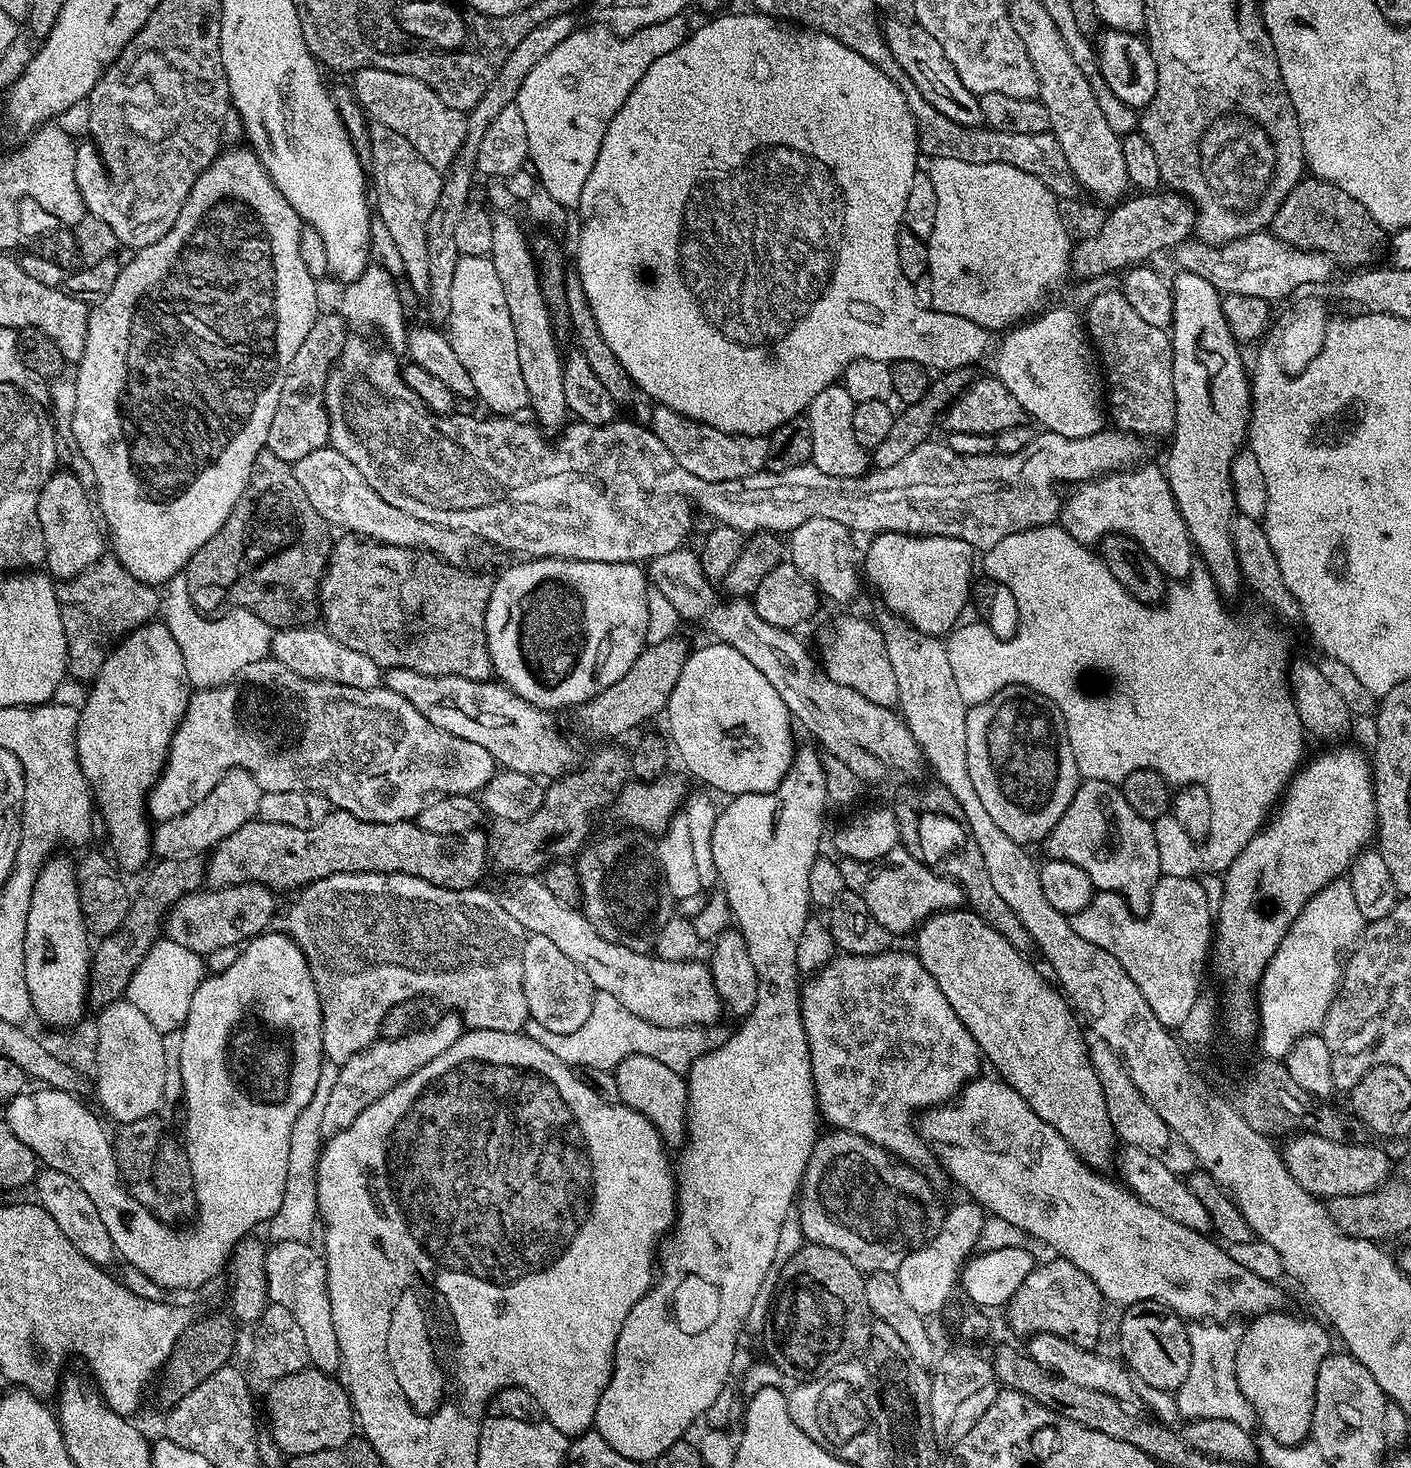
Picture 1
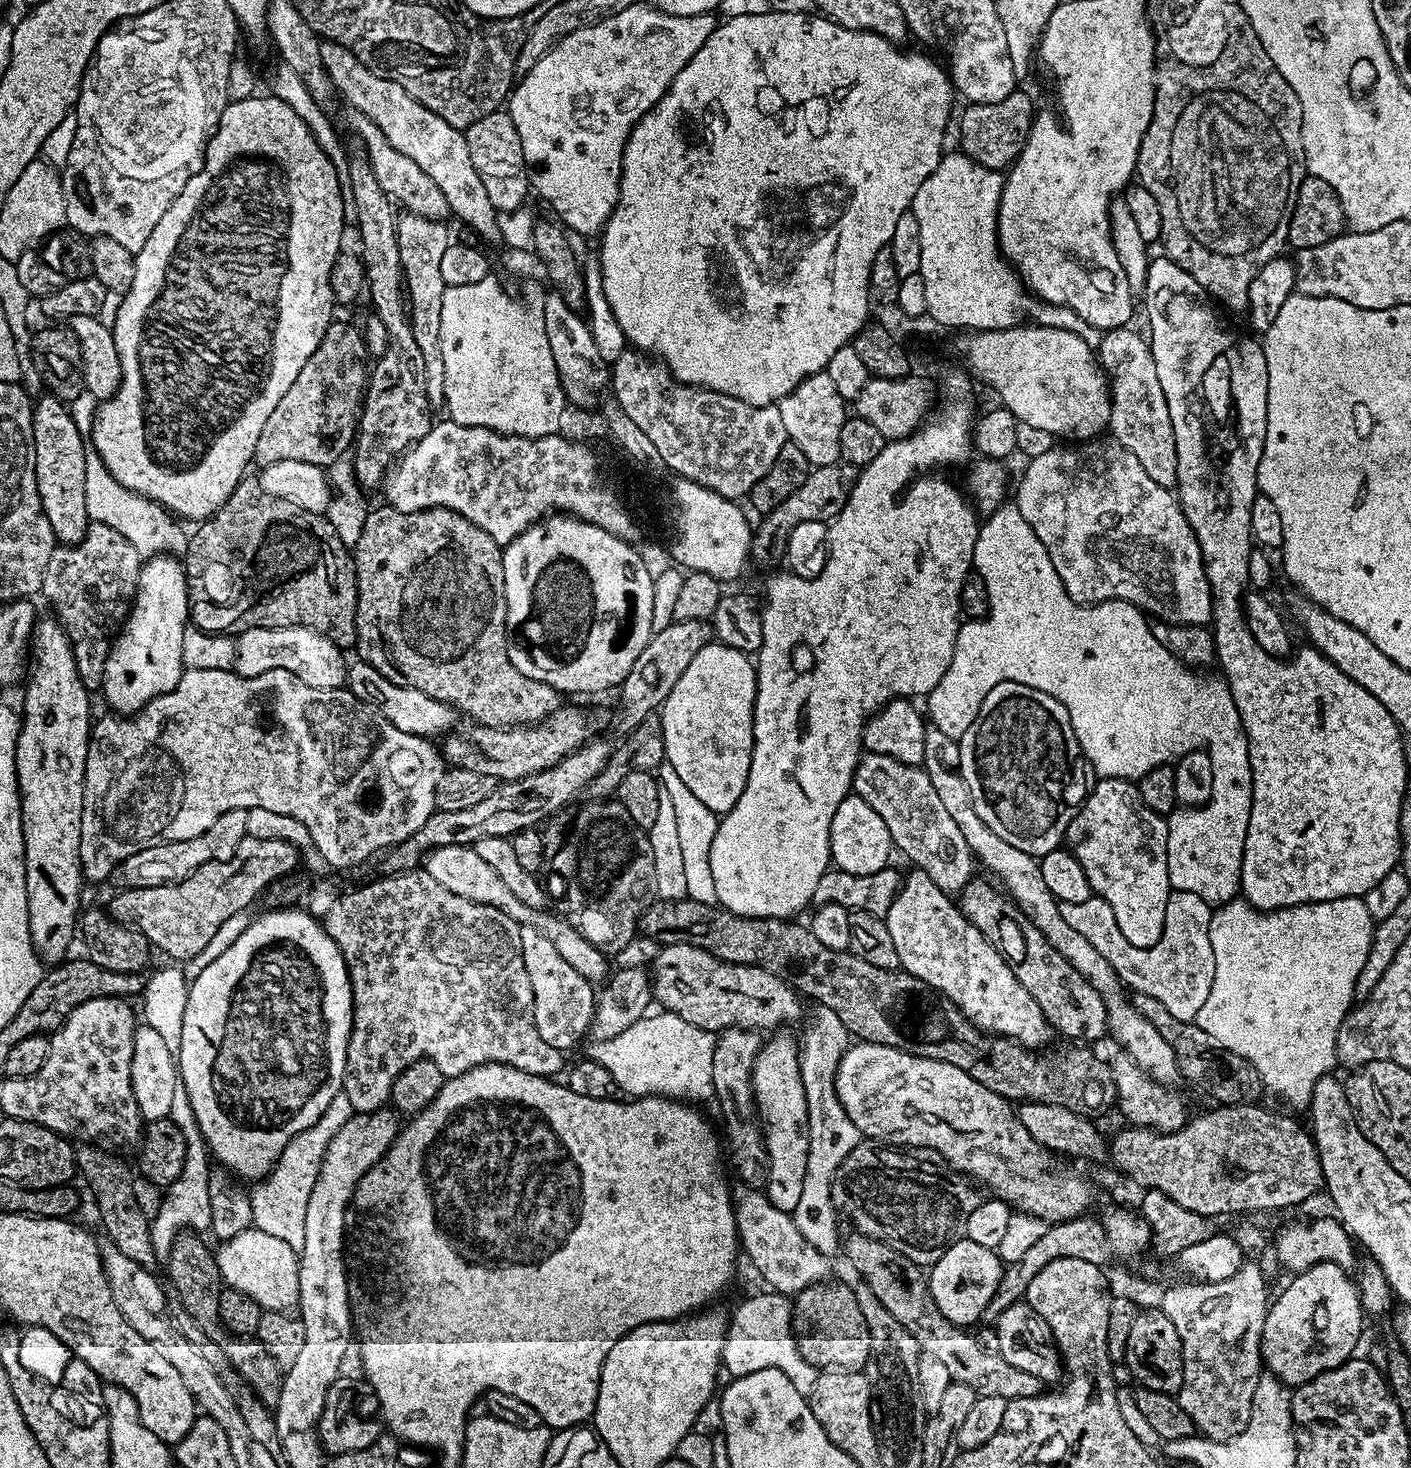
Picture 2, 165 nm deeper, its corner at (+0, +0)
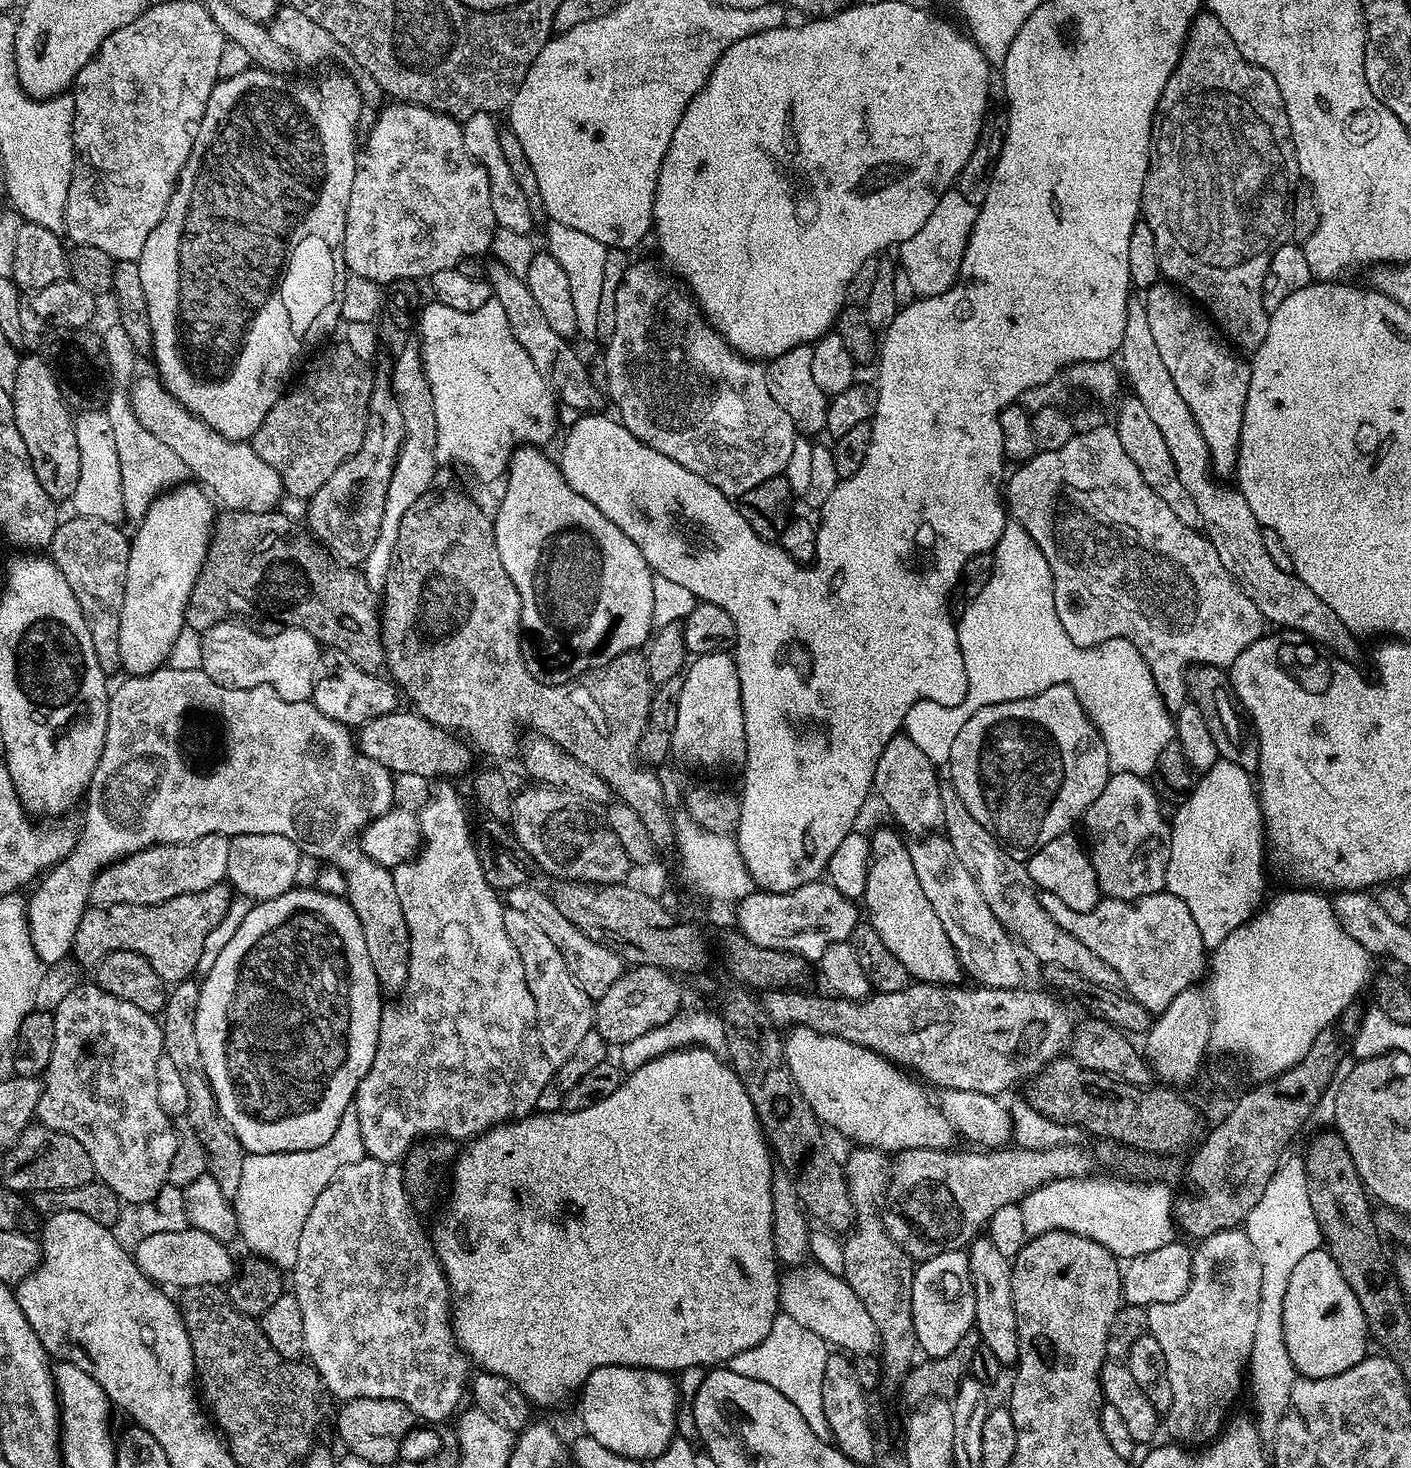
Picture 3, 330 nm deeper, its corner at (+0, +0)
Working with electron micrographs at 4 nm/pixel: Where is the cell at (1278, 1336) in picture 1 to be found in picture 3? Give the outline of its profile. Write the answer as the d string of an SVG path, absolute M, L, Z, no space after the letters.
M1323 1247L1306 1254L1306 1258L1298 1262L1294 1274L1290 1274L1290 1287L1286 1290L1286 1303L1283 1306L1283 1326L1286 1350L1290 1350L1290 1362L1294 1362L1301 1377L1309 1380L1342 1374L1342 1370L1350 1370L1350 1366L1358 1366L1358 1362L1362 1362L1370 1352L1370 1337L1362 1306L1359 1305L1358 1298L1354 1296L1350 1286L1346 1284L1338 1264Z

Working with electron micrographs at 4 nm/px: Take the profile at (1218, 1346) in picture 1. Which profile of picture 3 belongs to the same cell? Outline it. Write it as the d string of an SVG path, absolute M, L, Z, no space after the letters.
M1243 1227L1227 1228L1221 1232L1215 1232L1203 1237L1199 1241L1200 1245L1195 1245L1192 1258L1192 1281L1188 1283L1188 1288L1174 1302L1162 1302L1161 1304L1147 1305L1148 1309L1148 1330L1151 1336L1158 1338L1158 1344L1162 1346L1162 1352L1166 1354L1166 1374L1170 1382L1170 1406L1166 1413L1166 1432L1173 1436L1173 1441L1184 1446L1204 1446L1216 1439L1226 1427L1229 1419L1228 1411L1232 1408L1232 1403L1240 1396L1240 1379L1246 1376L1246 1365L1248 1356L1254 1346L1254 1329L1258 1322L1258 1298L1262 1298L1262 1262L1258 1262L1258 1250L1254 1250L1254 1242L1250 1242L1248 1233Z

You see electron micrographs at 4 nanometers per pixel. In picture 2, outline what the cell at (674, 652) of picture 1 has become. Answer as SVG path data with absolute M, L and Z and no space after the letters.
M561 706L552 715L537 724L522 724L519 728L486 728L468 726L465 732L453 730L443 737L442 755L453 768L474 770L488 774L495 782L521 780L530 774L538 774L574 754L597 735L600 720L584 708Z

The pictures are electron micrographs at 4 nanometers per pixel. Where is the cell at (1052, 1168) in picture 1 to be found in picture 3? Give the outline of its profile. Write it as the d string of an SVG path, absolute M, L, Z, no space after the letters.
M809 1028L791 1029L783 1037L783 1042L786 1062L790 1066L790 1074L794 1074L794 1082L798 1082L798 1090L802 1090L806 1102L810 1102L810 1110L814 1110L816 1117L829 1129L832 1127L834 1131L841 1132L844 1136L853 1136L857 1145L879 1148L880 1151L889 1154L899 1154L915 1148L948 1150L953 1147L952 1123L936 1107L933 1097L931 1095L928 1097L919 1088L921 1085L907 1071L901 1070L879 1053Z

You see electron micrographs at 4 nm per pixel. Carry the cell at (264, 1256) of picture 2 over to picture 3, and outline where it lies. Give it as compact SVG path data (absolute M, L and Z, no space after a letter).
M187 1226L182 1230L169 1233L141 1235L134 1247L136 1264L148 1279L165 1289L183 1290L190 1286L207 1284L227 1285L237 1275L237 1261L232 1261L228 1253L229 1245L218 1238L210 1238L202 1230Z

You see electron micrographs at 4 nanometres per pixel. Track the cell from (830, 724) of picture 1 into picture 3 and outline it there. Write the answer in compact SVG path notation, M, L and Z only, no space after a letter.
M928 834L909 843L908 849L914 862L914 874L918 874L918 883L930 906L934 906L934 914L938 914L938 922L942 922L942 930L946 930L946 936L958 954L960 967L981 987L1021 987L1025 983L1024 968L1020 965L1021 953L1008 929L993 914L990 906L986 906L986 898L982 898L982 890L978 890L978 882L974 882L970 870L966 870L958 854L954 854L954 846L950 846L948 837Z

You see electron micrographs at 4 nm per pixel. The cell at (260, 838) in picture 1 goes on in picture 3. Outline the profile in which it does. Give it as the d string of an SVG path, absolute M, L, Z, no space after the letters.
M227 883L198 890L194 894L182 894L157 904L115 904L114 906L89 906L78 922L78 934L74 934L71 955L82 967L95 969L110 952L137 952L154 966L158 978L171 986L181 984L193 975L192 971L204 956L204 947L212 931L224 920L232 904L234 892Z

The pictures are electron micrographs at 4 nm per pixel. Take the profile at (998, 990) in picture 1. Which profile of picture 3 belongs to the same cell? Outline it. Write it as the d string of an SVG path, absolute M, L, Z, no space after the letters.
M895 827L892 828L880 828L870 836L872 862L868 866L866 890L862 897L867 923L878 930L878 938L886 942L886 950L890 950L890 954L894 954L894 958L898 958L898 962L906 966L913 981L959 985L966 973L960 967L958 954L950 938L946 936L946 930L942 930L942 922L938 922L934 906L930 906L926 893L918 883L918 874L914 874L914 862L910 858L908 844L903 840L905 837Z

